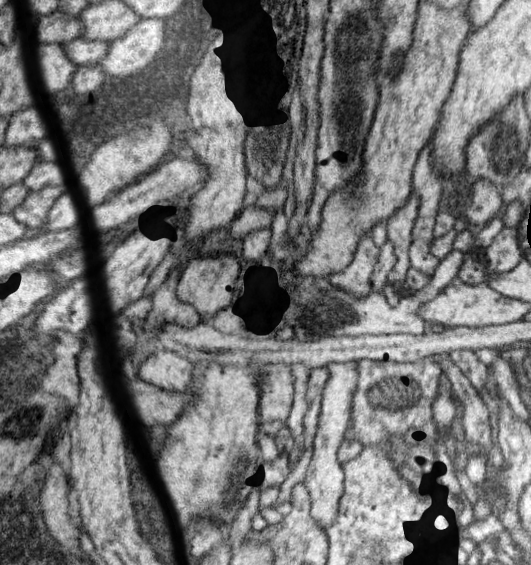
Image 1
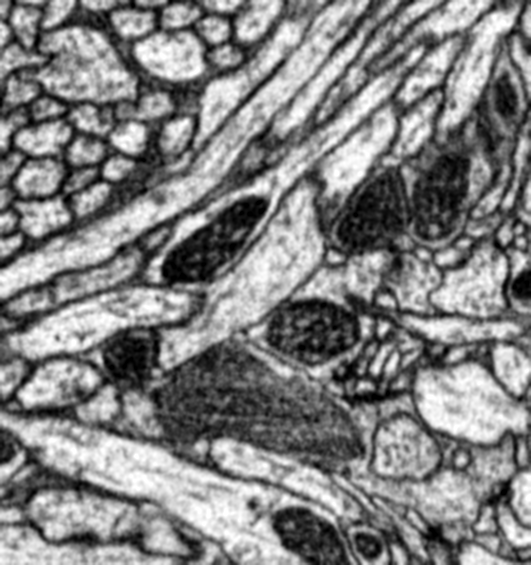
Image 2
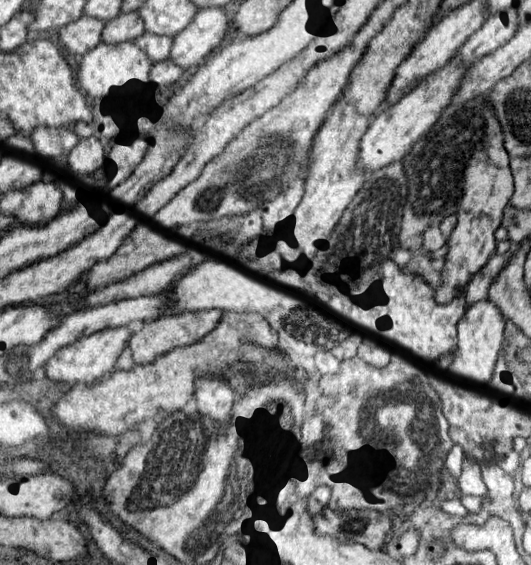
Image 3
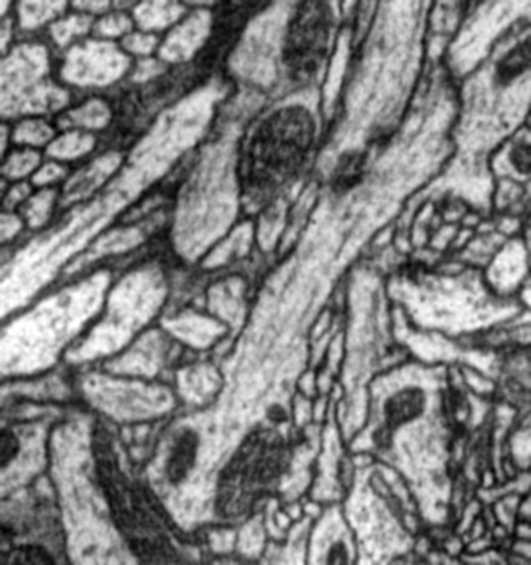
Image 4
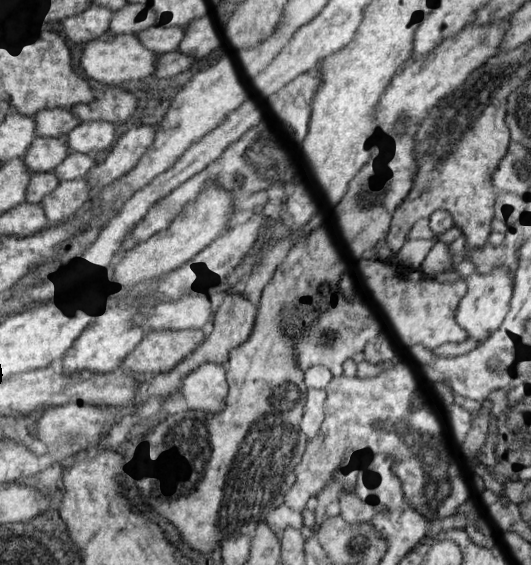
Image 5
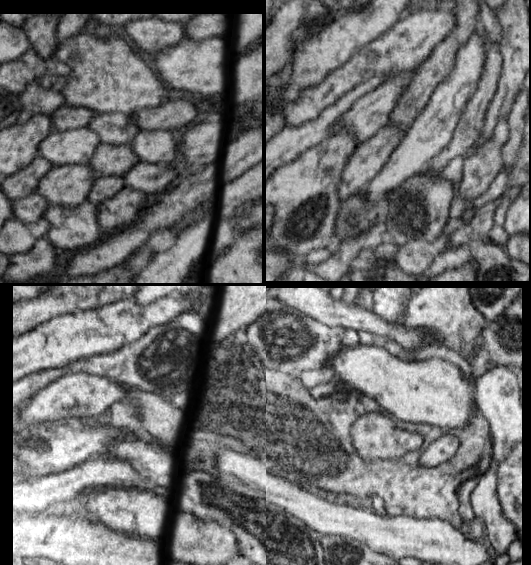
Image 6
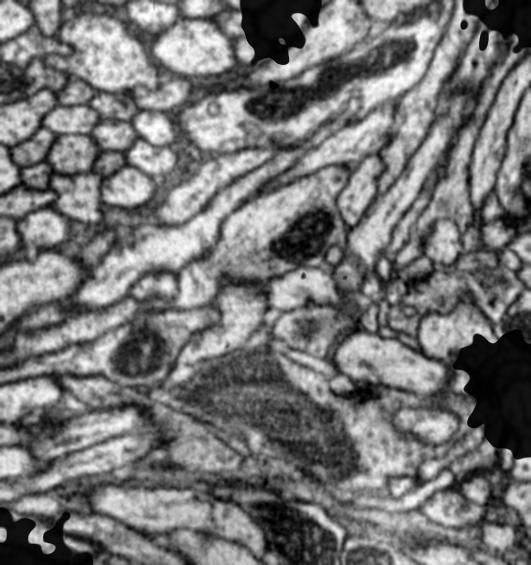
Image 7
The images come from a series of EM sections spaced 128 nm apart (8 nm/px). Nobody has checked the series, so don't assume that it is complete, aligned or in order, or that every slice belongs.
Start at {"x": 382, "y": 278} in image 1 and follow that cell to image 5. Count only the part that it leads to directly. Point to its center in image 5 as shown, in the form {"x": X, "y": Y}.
{"x": 462, "y": 145}

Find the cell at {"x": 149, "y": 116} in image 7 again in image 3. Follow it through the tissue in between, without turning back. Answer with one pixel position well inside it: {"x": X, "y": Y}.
{"x": 90, "y": 154}

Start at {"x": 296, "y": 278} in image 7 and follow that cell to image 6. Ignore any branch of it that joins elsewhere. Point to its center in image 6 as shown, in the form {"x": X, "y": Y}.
{"x": 309, "y": 299}

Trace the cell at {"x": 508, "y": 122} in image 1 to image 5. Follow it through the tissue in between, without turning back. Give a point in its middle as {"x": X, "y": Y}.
{"x": 515, "y": 175}

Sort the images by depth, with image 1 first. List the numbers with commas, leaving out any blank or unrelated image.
1, 4, 5, 3, 2, 6, 7

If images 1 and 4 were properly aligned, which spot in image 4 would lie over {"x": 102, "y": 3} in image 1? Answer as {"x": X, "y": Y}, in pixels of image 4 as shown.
{"x": 136, "y": 0}

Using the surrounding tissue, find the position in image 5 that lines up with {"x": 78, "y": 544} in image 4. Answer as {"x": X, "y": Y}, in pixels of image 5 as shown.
{"x": 77, "y": 533}

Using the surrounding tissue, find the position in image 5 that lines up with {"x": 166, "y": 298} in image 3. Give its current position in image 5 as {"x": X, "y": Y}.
{"x": 167, "y": 312}

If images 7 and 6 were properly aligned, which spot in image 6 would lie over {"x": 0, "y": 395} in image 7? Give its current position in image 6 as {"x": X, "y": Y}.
{"x": 32, "y": 398}

